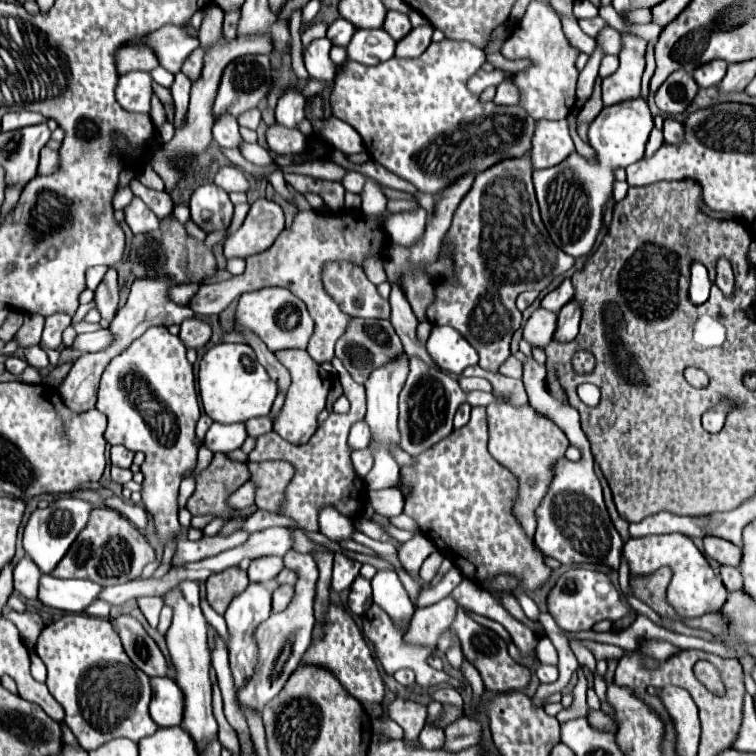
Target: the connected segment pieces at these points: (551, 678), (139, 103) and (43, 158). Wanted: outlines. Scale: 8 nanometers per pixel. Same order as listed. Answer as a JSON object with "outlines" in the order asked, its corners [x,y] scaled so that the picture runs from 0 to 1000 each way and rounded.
{"outlines":[[[[714,878],[712,885],[709,885],[709,893],[714,903],[733,903],[738,898],[738,882],[724,878]]],[[[167,97],[156,104],[153,134],[161,144],[172,149],[198,152],[198,126],[201,126],[201,102],[198,97]]],[[[58,194],[56,197],[56,205],[53,205],[53,221],[50,221],[50,229],[53,231],[66,231],[77,224],[77,213],[79,213],[79,205],[77,200],[69,200],[66,194]]]]}

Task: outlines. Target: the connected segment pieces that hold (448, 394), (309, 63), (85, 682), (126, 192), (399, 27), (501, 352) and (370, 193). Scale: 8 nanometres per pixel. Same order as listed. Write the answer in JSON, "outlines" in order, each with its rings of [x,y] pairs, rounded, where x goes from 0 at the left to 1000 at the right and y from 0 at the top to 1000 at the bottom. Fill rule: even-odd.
{"outlines":[[[[542,472],[542,496],[529,517],[529,589],[540,602],[556,602],[582,581],[598,573],[598,552],[603,541],[616,533],[616,520],[606,504],[574,485],[566,485],[558,475]]],[[[431,49],[426,52],[415,52],[405,65],[402,65],[402,83],[405,83],[405,91],[410,97],[413,104],[426,104],[434,110],[434,115],[423,123],[429,131],[431,131],[431,144],[429,144],[429,155],[434,157],[439,149],[437,149],[437,136],[434,136],[434,128],[437,128],[437,120],[439,120],[439,107],[442,107],[442,99],[444,99],[444,89],[442,83],[437,81],[437,54]]],[[[90,811],[56,832],[48,864],[63,885],[61,906],[69,922],[82,933],[85,954],[111,993],[130,991],[153,975],[185,980],[209,964],[196,943],[201,922],[198,896],[172,874],[159,843],[140,819]]],[[[153,247],[153,255],[151,255],[151,261],[148,261],[148,274],[151,274],[151,279],[156,279],[156,276],[164,276],[169,269],[172,269],[172,263],[175,263],[175,253],[172,253],[172,247]]],[[[513,15],[511,28],[508,28],[508,41],[513,41],[521,54],[529,54],[532,49],[537,49],[542,38],[545,33],[542,33],[540,20],[532,20],[526,15]]],[[[701,202],[680,210],[667,210],[648,224],[630,231],[627,245],[614,258],[611,269],[601,279],[595,303],[590,306],[582,337],[595,335],[601,345],[603,372],[595,374],[590,366],[574,374],[574,398],[563,409],[563,419],[571,430],[601,433],[635,470],[632,483],[643,491],[659,491],[659,485],[675,472],[675,448],[690,427],[690,417],[683,409],[683,393],[690,385],[722,382],[733,366],[749,361],[759,351],[759,340],[738,329],[714,290],[712,269],[704,245],[704,213]]],[[[487,237],[484,247],[479,253],[479,282],[489,284],[489,287],[505,287],[508,279],[511,279],[511,261],[503,253],[500,242]]]]}

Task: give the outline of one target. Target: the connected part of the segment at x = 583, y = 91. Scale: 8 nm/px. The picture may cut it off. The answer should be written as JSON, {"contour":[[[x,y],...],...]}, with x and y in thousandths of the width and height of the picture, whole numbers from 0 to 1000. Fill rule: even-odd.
{"contour":[[[788,57],[786,70],[780,73],[775,89],[770,91],[770,97],[765,102],[765,120],[762,120],[762,128],[765,128],[762,136],[765,136],[765,142],[770,142],[780,131],[780,126],[783,126],[783,115],[786,115],[786,107],[788,107],[788,99],[791,99],[791,86],[794,86],[796,75],[799,75],[799,67]]]}

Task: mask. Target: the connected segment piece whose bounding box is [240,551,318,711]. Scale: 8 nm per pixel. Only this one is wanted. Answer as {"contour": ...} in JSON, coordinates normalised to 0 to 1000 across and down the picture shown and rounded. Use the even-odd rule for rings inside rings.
{"contour":[[[381,729],[376,737],[376,750],[392,758],[392,771],[389,771],[389,790],[381,798],[381,803],[368,811],[357,813],[339,835],[339,848],[344,856],[344,872],[336,893],[323,903],[317,914],[317,927],[323,935],[336,935],[347,940],[347,935],[368,919],[378,898],[386,893],[386,888],[394,882],[399,866],[405,864],[410,853],[410,840],[415,829],[415,787],[418,787],[418,769],[421,769],[421,747],[413,734]]]}

